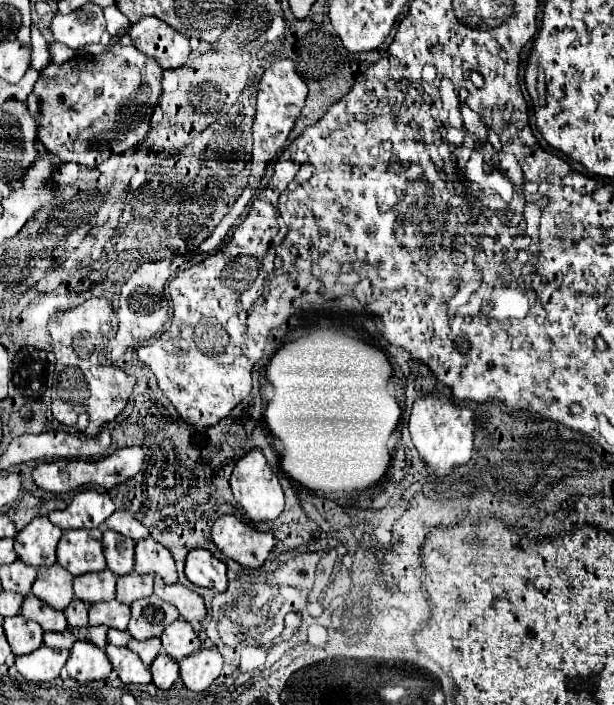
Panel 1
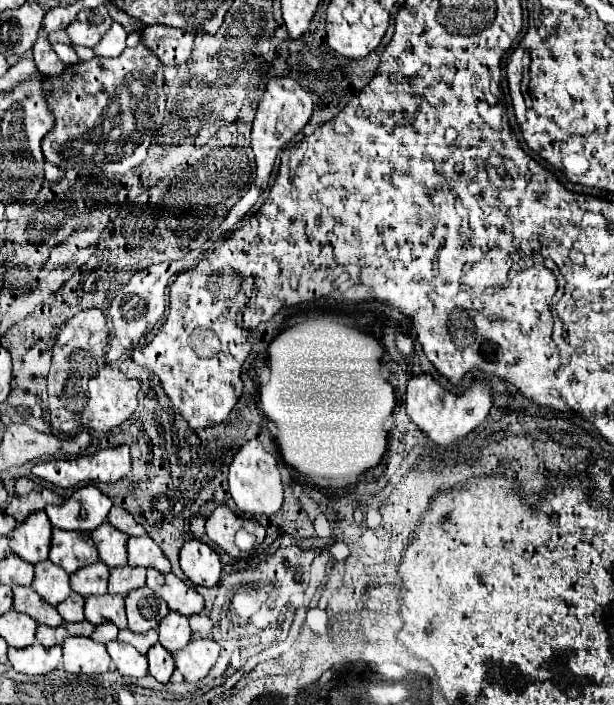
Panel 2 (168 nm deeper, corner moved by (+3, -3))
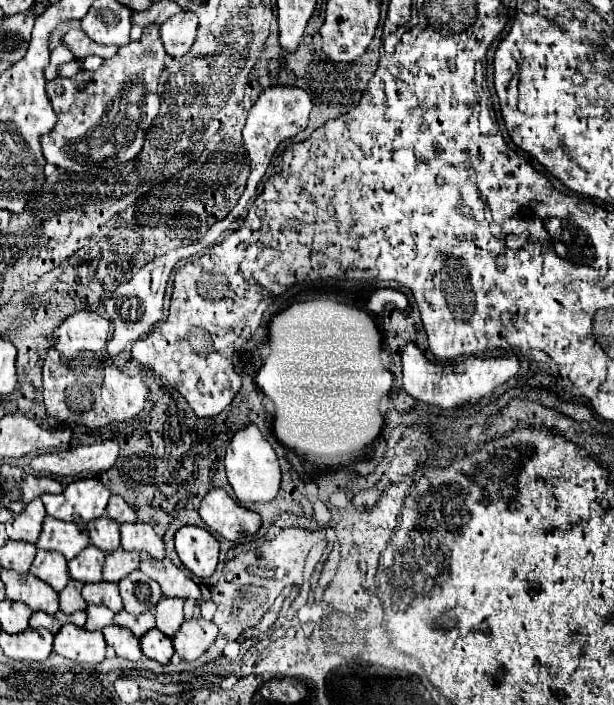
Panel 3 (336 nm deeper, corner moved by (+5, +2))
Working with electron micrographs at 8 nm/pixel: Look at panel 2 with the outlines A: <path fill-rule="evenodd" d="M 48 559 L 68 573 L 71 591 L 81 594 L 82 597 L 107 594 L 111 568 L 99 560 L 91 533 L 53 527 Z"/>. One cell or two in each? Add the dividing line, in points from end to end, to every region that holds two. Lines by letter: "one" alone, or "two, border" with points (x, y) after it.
A: two, border (98, 560), (90, 565), (76, 569), (69, 575)

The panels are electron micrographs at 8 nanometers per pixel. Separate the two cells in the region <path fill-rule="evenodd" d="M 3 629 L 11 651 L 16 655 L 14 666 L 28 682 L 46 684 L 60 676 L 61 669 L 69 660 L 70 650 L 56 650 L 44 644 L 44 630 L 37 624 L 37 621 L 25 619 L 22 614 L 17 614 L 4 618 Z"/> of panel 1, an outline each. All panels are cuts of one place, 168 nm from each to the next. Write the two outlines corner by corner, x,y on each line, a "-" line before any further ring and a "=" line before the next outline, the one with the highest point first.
17,614
4,618
3,629
11,651
16,656
30,655
44,645
44,630
32,621
=
44,644
30,655
16,656
14,666
28,682
46,684
60,676
69,655
70,650
56,650

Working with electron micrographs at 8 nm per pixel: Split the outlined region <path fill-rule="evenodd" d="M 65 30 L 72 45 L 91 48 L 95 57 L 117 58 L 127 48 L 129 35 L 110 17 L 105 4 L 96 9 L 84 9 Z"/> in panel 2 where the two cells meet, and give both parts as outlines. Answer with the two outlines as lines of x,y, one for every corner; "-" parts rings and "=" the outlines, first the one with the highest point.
102,4
96,9
84,9
77,15
65,32
69,36
72,45
82,45
92,48
100,43
104,34
110,30
115,20
110,17
110,13
=
114,21
110,30
102,36
100,43
92,47
91,50
94,51
95,57
117,58
127,48
128,36
123,26

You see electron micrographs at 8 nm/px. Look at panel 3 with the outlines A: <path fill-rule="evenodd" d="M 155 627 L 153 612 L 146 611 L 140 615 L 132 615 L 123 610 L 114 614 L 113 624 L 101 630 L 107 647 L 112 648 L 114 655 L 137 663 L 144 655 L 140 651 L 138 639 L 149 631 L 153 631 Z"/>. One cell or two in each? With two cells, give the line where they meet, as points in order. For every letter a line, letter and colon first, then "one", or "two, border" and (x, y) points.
A: two, border (113, 624), (127, 628), (137, 639)

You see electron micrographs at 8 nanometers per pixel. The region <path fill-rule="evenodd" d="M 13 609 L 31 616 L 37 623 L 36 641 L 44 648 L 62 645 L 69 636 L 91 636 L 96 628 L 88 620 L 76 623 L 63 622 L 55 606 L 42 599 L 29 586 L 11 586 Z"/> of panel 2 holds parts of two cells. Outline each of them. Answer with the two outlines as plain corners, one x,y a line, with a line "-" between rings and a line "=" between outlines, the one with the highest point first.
11,586
13,593
13,609
31,616
37,624
45,624
50,628
59,627
63,623
62,616
55,606
42,599
29,586
=
85,619
76,623
63,622
56,628
50,628
45,624
37,624
35,637
37,643
44,648
52,648
52,646
62,645
69,636
89,637
95,628
95,624
91,624

